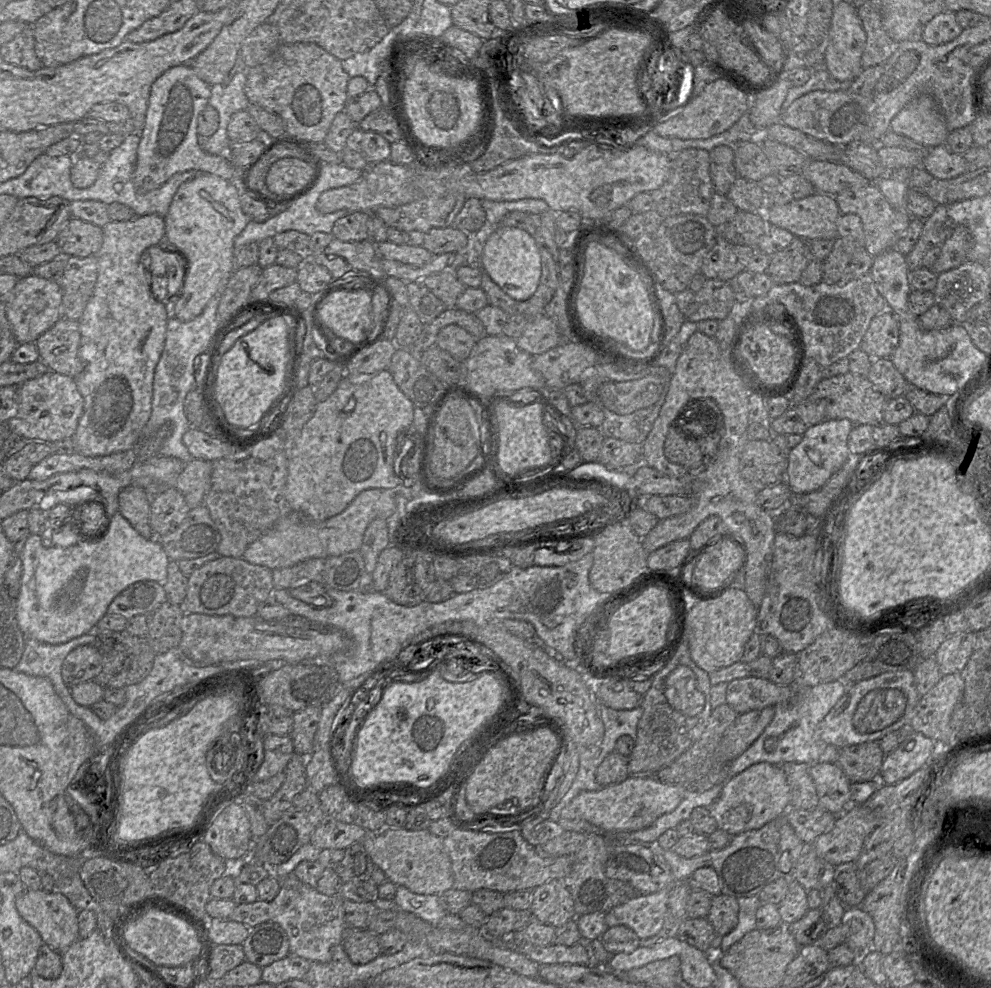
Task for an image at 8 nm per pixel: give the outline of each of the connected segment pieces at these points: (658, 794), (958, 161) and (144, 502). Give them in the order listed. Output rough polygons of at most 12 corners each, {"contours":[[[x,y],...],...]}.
{"contours":[[[630,775],[580,792],[560,817],[602,833],[651,826],[682,801],[681,786]],[[946,143],[930,148],[923,168],[936,179],[970,170]],[[138,486],[118,494],[121,515],[144,538],[151,497]]]}

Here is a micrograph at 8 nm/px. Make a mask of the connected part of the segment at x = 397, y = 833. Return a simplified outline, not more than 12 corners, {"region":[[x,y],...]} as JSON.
{"region":[[385,827],[361,842],[388,881],[415,894],[453,888],[443,839]]}

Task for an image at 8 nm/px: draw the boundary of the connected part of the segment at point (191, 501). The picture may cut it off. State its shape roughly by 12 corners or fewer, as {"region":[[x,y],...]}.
{"region":[[192,459],[174,487],[190,509],[203,504],[212,462]]}

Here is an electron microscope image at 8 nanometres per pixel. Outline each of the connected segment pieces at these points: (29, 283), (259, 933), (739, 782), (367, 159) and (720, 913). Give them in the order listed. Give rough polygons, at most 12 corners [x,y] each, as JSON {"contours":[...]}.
{"contours":[[[34,274],[5,303],[18,344],[35,343],[61,317],[62,290]],[[278,924],[253,927],[242,943],[245,961],[263,968],[289,954]],[[759,762],[723,783],[708,808],[732,837],[790,808],[779,765]],[[358,128],[347,138],[342,163],[366,170],[390,159],[391,143]],[[712,897],[706,918],[723,937],[737,926],[738,899]]]}

